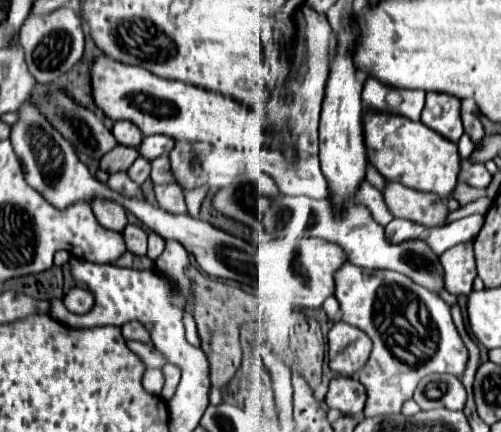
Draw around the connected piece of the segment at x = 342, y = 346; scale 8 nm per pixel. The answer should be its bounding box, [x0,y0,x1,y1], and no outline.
[329,322,371,376]

